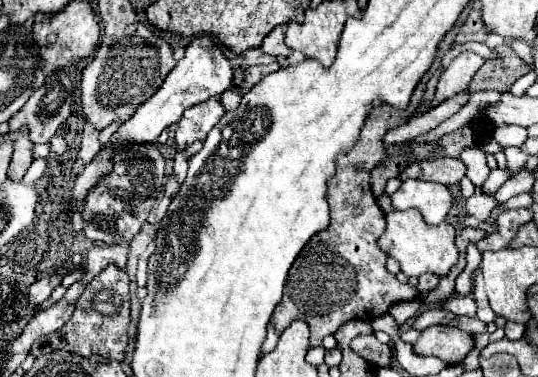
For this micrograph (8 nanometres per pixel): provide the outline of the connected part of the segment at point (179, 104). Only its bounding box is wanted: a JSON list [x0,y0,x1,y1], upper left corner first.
[110,35,234,147]

